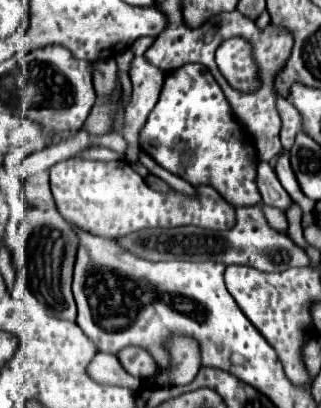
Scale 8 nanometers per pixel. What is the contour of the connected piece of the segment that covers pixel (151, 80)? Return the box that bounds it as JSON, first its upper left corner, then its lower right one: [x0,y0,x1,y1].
[124,56,164,164]

